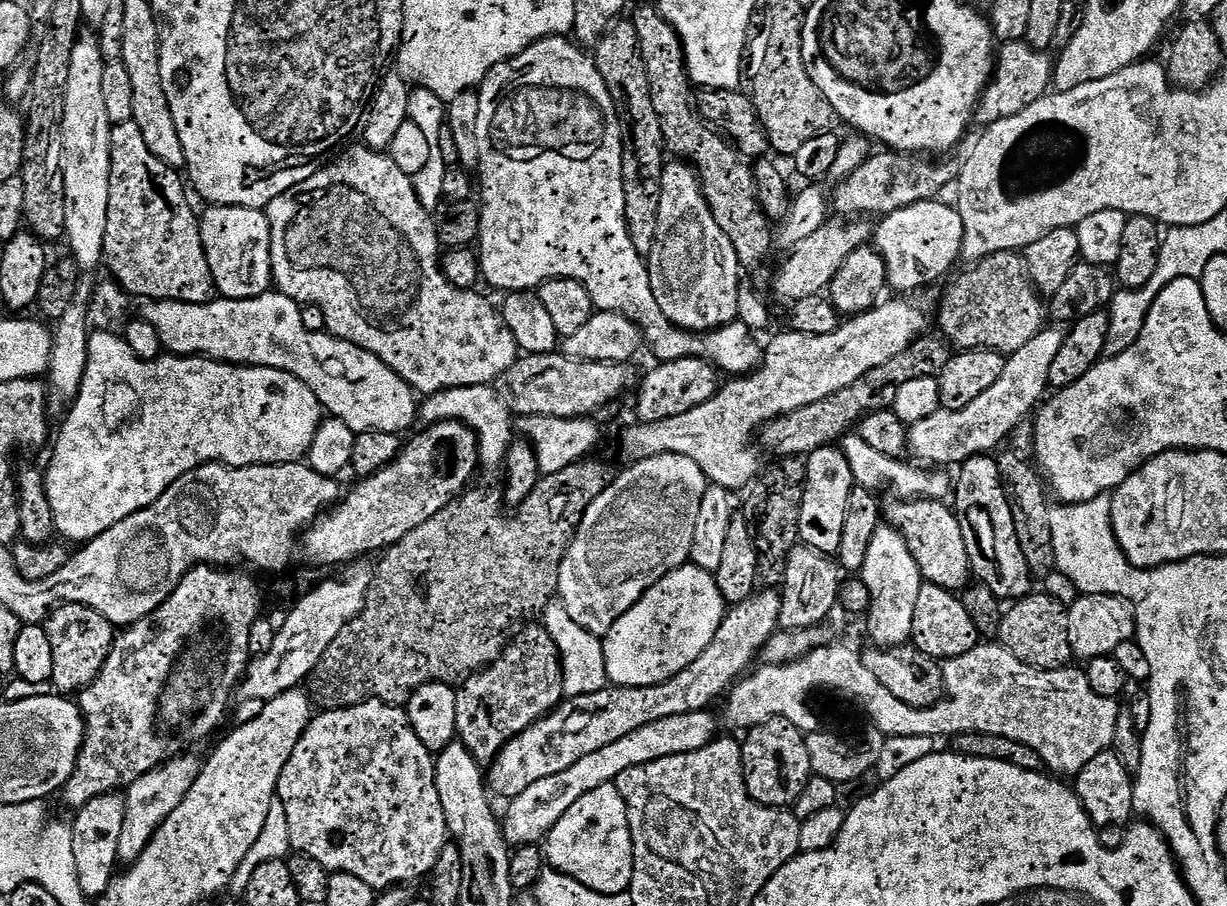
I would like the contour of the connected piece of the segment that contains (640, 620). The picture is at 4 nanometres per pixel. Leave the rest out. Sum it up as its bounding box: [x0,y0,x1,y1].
[603,562,726,688]

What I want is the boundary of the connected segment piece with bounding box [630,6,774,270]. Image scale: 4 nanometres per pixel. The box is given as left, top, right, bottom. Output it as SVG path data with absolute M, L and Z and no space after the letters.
M659 7L640 8L631 13L630 19L638 30L638 46L642 62L646 62L654 110L662 122L665 149L671 155L673 152L677 161L687 162L696 169L700 189L714 214L714 222L718 222L718 226L722 226L722 234L730 238L730 246L734 246L734 254L738 254L741 269L758 267L767 258L768 247L773 247L774 228L768 225L771 224L770 217L760 206L753 169L744 165L747 164L745 157L696 111L694 85L684 63L684 47Z

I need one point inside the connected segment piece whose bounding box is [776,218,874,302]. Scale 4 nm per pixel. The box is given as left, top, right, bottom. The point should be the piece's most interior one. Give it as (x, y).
(811, 265)

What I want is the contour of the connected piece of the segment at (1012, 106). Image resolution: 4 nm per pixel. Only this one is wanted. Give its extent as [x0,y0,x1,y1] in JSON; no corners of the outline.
[974,42,1054,126]

